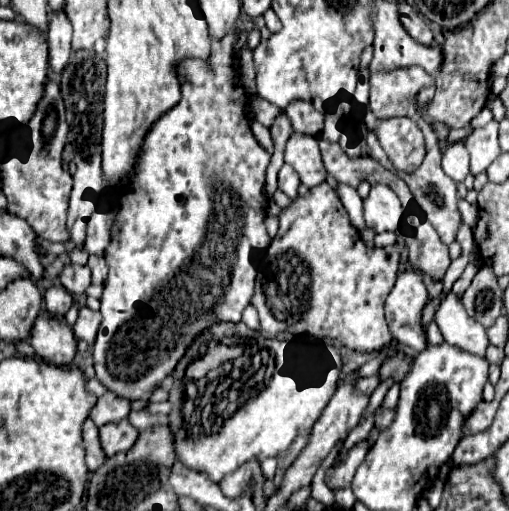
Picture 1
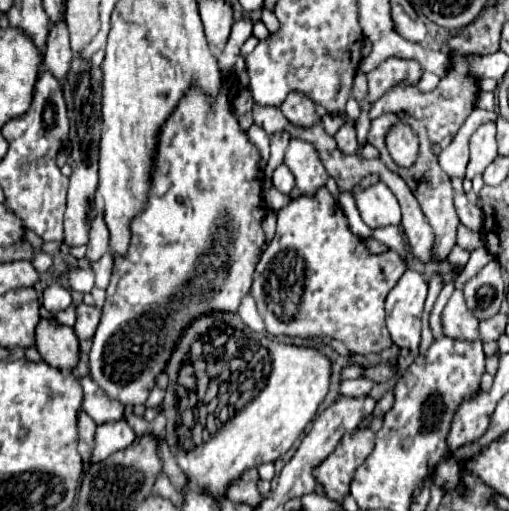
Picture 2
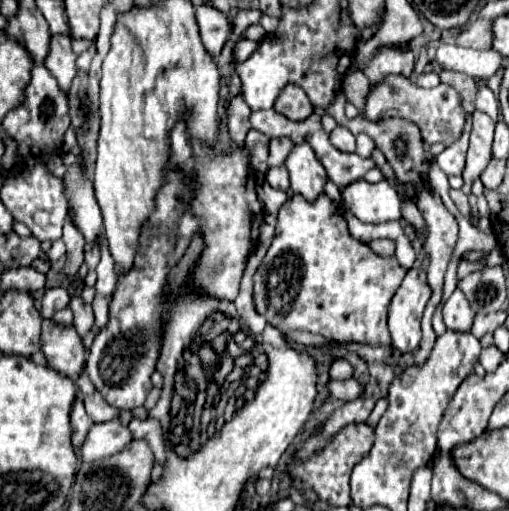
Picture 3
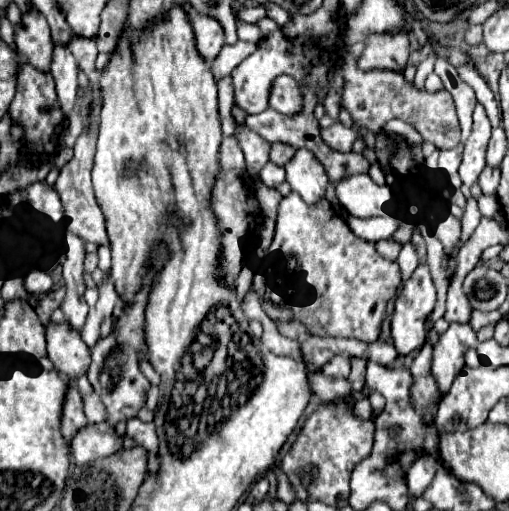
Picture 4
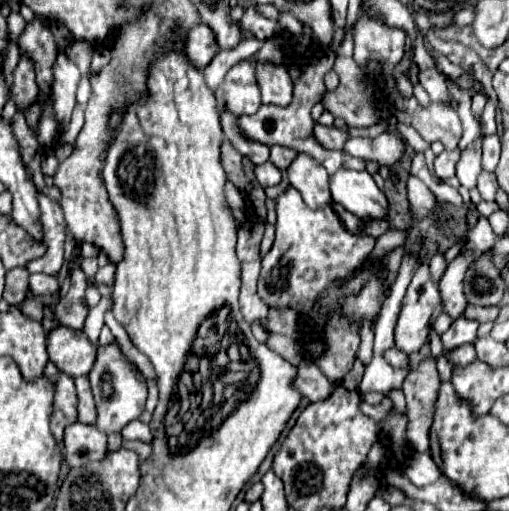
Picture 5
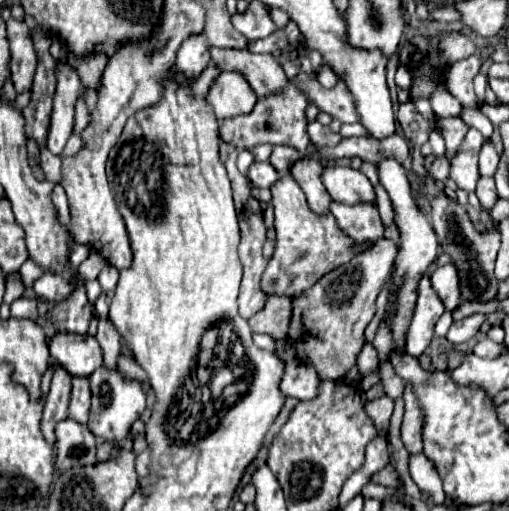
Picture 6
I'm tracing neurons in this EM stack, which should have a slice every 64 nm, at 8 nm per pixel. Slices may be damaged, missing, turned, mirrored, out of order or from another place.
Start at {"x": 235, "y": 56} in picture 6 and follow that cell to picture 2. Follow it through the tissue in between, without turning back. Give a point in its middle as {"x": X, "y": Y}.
{"x": 299, "y": 110}

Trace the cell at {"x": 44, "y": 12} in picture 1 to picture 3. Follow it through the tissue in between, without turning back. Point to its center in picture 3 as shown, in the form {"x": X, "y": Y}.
{"x": 29, "y": 26}

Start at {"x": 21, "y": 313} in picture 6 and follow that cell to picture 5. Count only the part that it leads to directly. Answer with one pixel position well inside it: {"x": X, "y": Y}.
{"x": 34, "y": 308}

